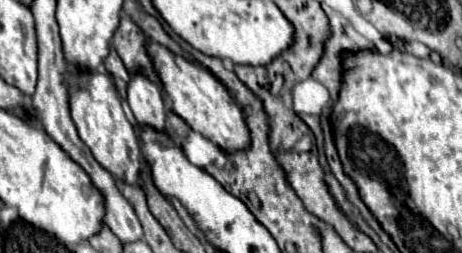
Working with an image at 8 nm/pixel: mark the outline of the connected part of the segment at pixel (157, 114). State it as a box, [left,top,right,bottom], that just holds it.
[128,75,166,133]

